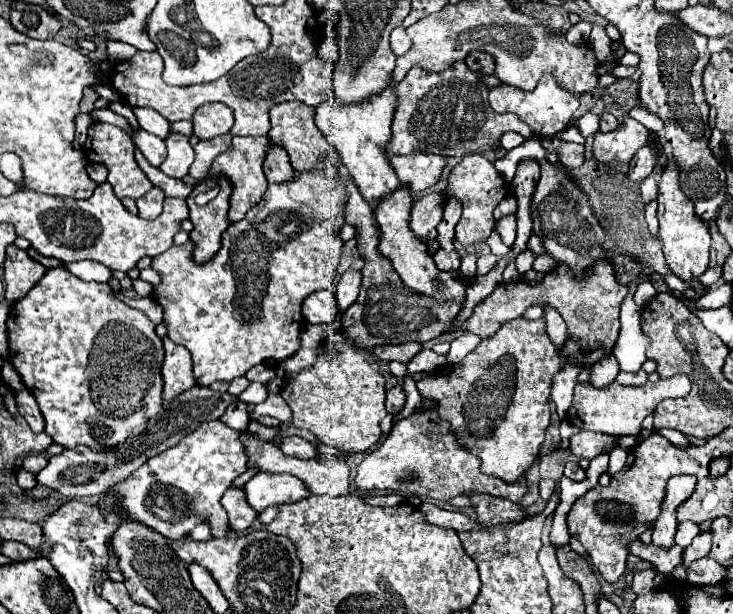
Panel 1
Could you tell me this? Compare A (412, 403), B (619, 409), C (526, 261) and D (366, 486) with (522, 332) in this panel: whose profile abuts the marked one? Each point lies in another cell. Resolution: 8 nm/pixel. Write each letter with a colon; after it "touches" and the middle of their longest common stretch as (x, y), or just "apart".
A: touches (418, 389)
B: apart
C: apart
D: touches (471, 452)

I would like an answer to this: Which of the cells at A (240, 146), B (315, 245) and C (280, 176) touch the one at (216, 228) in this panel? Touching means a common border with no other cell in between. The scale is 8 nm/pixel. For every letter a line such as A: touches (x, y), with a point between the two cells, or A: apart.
A: touches (228, 197)
B: touches (216, 251)
C: apart

